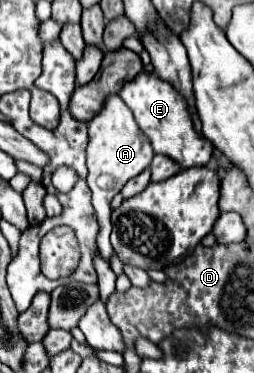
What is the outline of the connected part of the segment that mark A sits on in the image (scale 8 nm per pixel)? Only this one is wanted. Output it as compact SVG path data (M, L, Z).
M119 96L109 98L109 102L105 102L105 110L101 110L101 112L103 114L97 114L97 118L93 118L89 122L89 146L87 146L89 174L87 174L87 184L93 192L93 206L95 206L99 222L101 222L101 230L99 230L99 236L97 236L99 254L107 262L111 262L115 252L113 252L113 246L109 242L109 234L111 234L109 202L125 186L127 180L135 178L137 174L141 174L149 166L153 152L149 150L149 142L145 142L145 136L141 134L141 130L137 130L131 110L127 108L127 104Z

